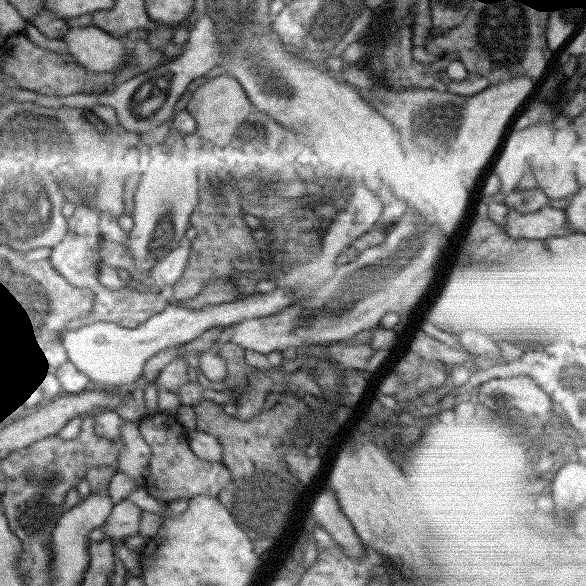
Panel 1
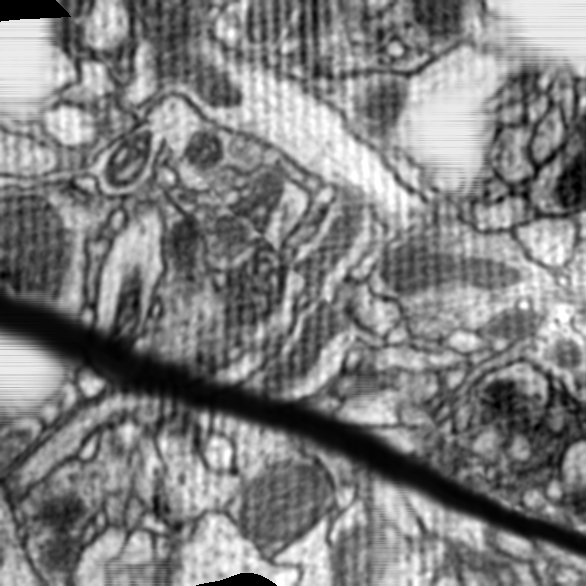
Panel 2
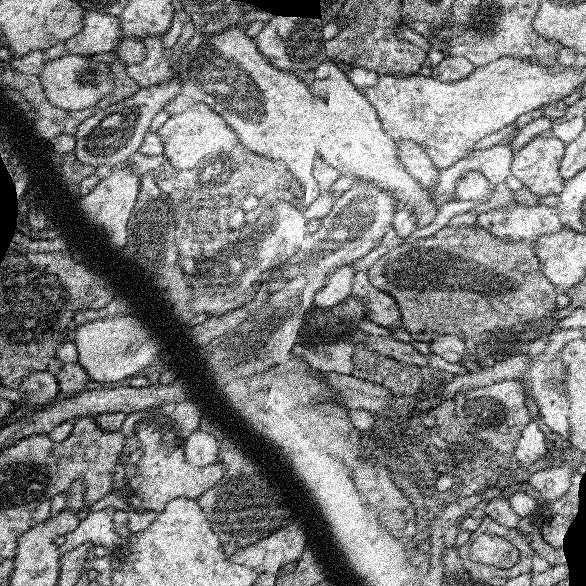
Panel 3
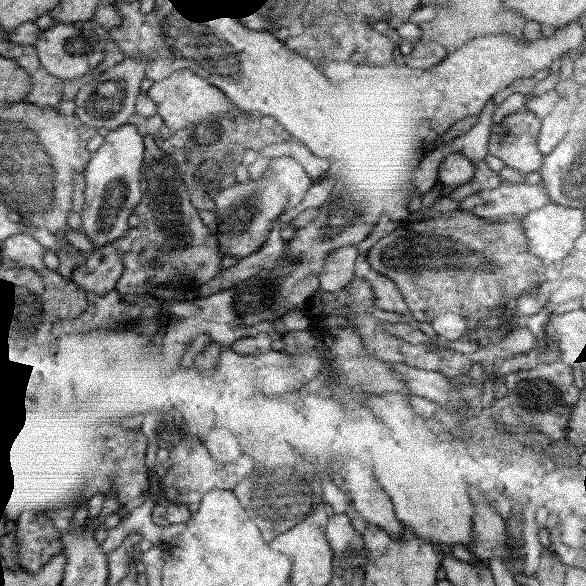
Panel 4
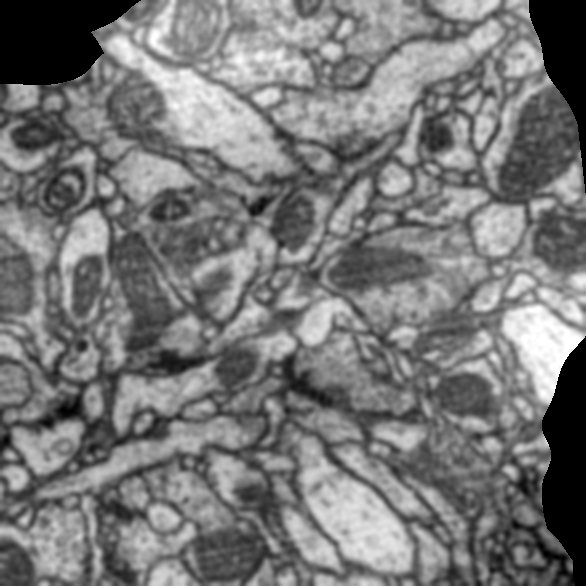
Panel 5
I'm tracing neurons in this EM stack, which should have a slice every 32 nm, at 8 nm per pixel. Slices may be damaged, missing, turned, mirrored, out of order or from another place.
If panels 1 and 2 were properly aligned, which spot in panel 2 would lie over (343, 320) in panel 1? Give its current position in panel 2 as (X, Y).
(308, 374)

